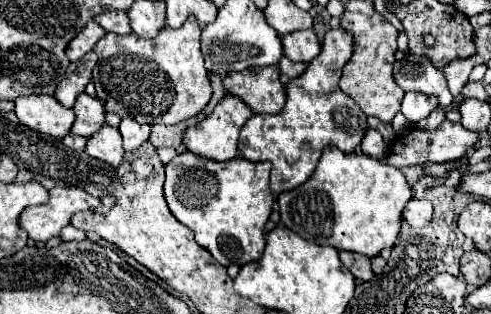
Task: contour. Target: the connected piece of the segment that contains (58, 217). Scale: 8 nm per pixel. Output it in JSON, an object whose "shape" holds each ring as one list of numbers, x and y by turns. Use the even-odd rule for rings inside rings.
{"shape":[[53,187,49,195,49,203,27,207,19,217,21,229,37,243,47,243,51,237,57,237,59,231,69,225,73,213,101,205,101,199,95,199,77,187]]}

